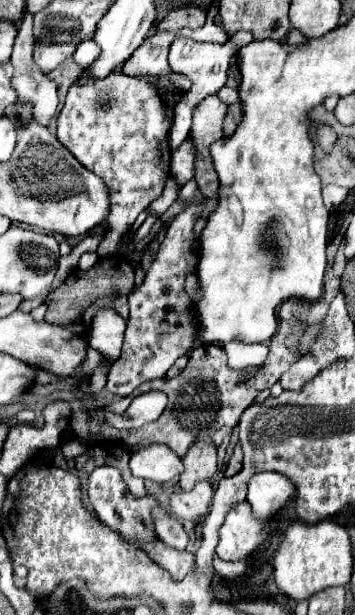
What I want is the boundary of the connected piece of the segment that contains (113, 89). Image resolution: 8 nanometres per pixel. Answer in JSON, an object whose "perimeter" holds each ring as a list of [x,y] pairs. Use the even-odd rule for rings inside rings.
{"perimeter":[[[115,70],[107,80],[87,80],[87,84],[75,80],[71,84],[65,106],[57,116],[57,138],[87,170],[101,176],[109,190],[109,230],[97,248],[101,258],[119,252],[125,234],[139,214],[161,196],[171,176],[169,130],[171,118],[165,110],[165,102],[147,80]],[[103,96],[107,96],[107,104],[101,104],[101,100],[105,100]]]}

